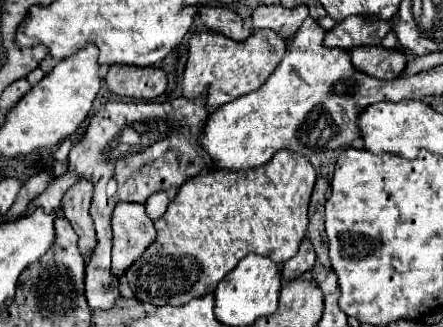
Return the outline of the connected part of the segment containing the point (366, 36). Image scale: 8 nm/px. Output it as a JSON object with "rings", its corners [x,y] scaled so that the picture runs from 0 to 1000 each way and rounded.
{"rings":[[[786,52],[736,95],[731,138],[767,150],[795,150],[808,138],[858,138],[880,83],[885,64],[813,64],[813,52]]]}

